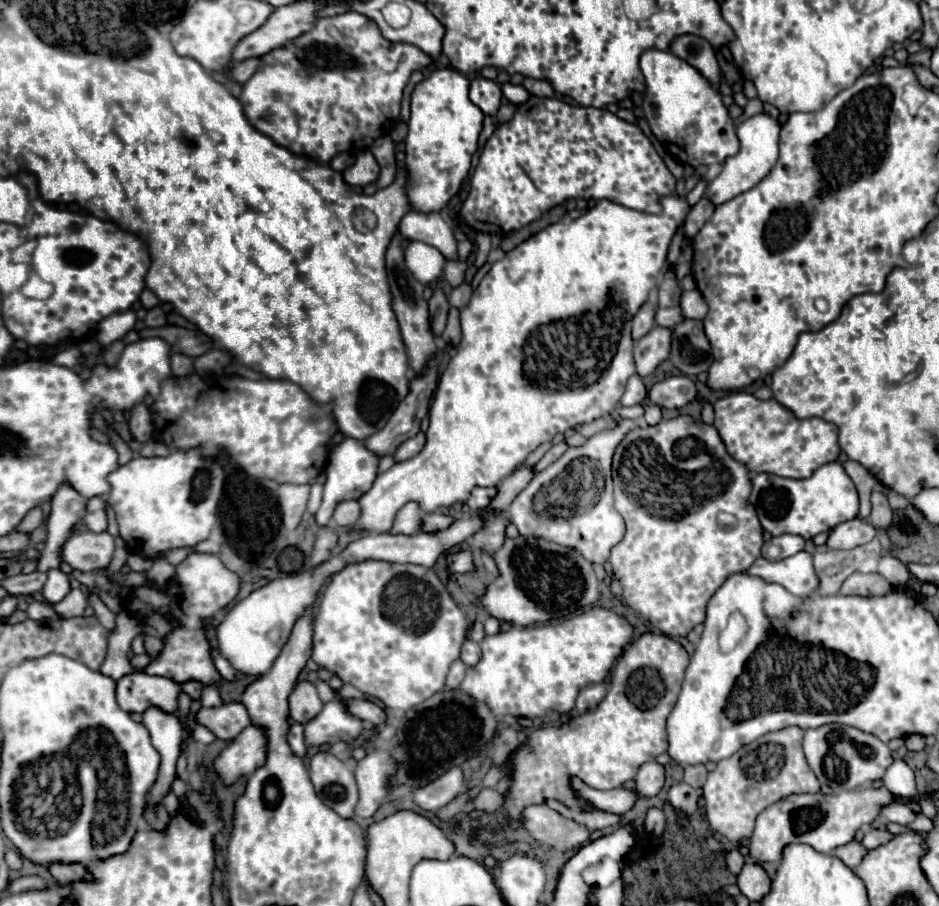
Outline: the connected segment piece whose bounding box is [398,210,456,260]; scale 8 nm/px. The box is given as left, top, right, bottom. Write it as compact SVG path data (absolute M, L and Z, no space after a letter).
M410 210L398 224L398 232L406 240L422 240L436 246L448 260L456 258L456 240L452 236L450 224L438 214L422 214Z

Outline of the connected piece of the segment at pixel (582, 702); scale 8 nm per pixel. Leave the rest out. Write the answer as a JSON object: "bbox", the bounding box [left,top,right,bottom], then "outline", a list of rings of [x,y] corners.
{"bbox":[576,684,606,714],"outline":[[[590,684],[590,686],[586,686],[586,688],[580,690],[580,694],[578,694],[576,712],[578,712],[578,714],[584,714],[584,712],[588,712],[588,710],[594,710],[594,708],[600,704],[600,700],[604,698],[604,694],[606,694],[604,684]]]}

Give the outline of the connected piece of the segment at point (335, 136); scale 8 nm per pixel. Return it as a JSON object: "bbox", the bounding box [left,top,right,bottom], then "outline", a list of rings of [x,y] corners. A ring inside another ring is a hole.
{"bbox":[240,10,432,164],"outline":[[[354,10],[346,12],[346,14],[338,14],[338,16],[328,16],[328,18],[318,18],[314,28],[308,30],[306,34],[302,34],[300,38],[294,38],[292,42],[288,42],[286,46],[282,48],[276,48],[264,56],[260,56],[260,70],[256,70],[256,74],[242,86],[242,94],[240,94],[240,104],[244,108],[244,114],[248,118],[248,122],[262,134],[266,134],[268,138],[272,138],[276,144],[280,146],[286,146],[290,152],[298,154],[298,156],[310,156],[314,160],[320,160],[324,164],[328,164],[336,154],[340,152],[362,152],[362,150],[368,150],[366,146],[370,146],[376,138],[388,134],[392,130],[392,126],[398,122],[400,118],[400,100],[402,100],[402,90],[410,78],[410,74],[414,70],[420,70],[424,66],[428,66],[432,62],[432,58],[428,54],[424,54],[422,50],[418,50],[416,46],[412,44],[406,44],[406,42],[388,42],[376,22],[372,22],[368,16],[364,14],[358,14]]]}

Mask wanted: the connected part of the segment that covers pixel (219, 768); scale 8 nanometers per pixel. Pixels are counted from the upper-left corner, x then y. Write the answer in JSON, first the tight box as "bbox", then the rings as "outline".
{"bbox":[212,726,266,786],"outline":[[[258,726],[244,728],[214,760],[212,768],[224,786],[234,784],[240,776],[250,776],[266,760],[266,736]]]}

